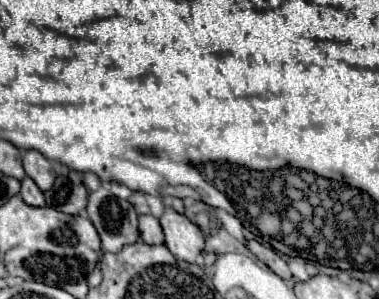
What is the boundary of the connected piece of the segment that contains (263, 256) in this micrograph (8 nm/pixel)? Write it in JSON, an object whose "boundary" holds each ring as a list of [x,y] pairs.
{"boundary":[[[248,240],[246,246],[248,246],[248,250],[250,250],[258,260],[262,260],[262,262],[264,262],[272,272],[276,272],[280,278],[284,278],[284,280],[292,278],[292,274],[290,274],[290,270],[288,270],[288,264],[274,252],[272,246],[264,246],[264,244],[258,242],[258,240]]]}

